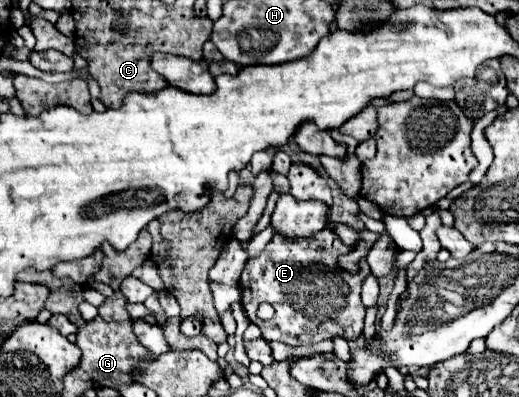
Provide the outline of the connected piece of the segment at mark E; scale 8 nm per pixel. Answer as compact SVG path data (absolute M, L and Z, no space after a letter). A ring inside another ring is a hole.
M276 234L260 256L248 258L238 288L242 292L242 306L248 318L258 324L266 340L278 340L290 346L316 344L342 336L356 340L364 328L364 304L360 300L362 280L370 272L364 258L358 260L360 270L350 274L338 266L338 256L350 252L348 246L334 238L312 236L312 238L286 238ZM320 284L320 286L308 286ZM262 302L272 304L276 310L274 318L256 318Z

